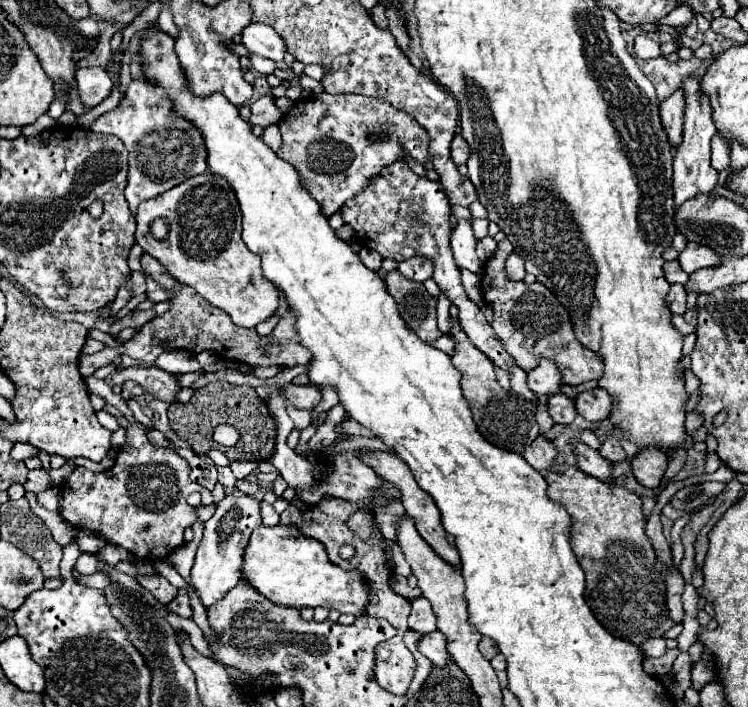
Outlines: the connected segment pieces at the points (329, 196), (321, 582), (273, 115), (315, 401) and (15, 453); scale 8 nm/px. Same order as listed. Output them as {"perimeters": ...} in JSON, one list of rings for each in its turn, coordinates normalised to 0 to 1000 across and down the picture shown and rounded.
{"perimeters":[[[[429,130],[400,141],[376,167],[373,181],[378,207],[370,212],[370,221],[397,238],[405,263],[432,291],[434,306],[456,297],[464,283],[485,272],[515,235],[544,221],[560,232],[576,229],[576,195],[544,158],[483,133]]],[[[346,744],[328,775],[325,818],[330,818],[349,840],[362,851],[389,860],[421,860],[432,857],[437,863],[451,863],[453,868],[488,871],[493,857],[493,837],[485,812],[480,806],[459,806],[448,801],[434,781],[434,772],[418,761],[402,755],[397,744]]],[[[360,130],[360,133],[352,133],[346,136],[338,147],[336,147],[336,178],[346,175],[346,178],[360,178],[360,175],[368,175],[368,170],[373,170],[378,161],[376,156],[370,153],[368,147],[368,136]]],[[[386,543],[386,546],[381,546],[381,560],[394,577],[402,577],[402,580],[424,577],[429,563],[432,563],[429,549],[418,546],[418,543],[408,543],[408,546]]],[[[20,625],[17,636],[15,636],[15,645],[17,645],[20,651],[33,651],[33,648],[49,645],[49,634],[41,631],[41,628],[33,628],[33,625]]]]}

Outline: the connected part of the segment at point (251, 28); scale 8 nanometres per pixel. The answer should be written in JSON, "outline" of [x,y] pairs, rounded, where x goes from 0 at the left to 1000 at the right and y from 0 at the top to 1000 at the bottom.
{"outline":[[[338,31],[325,42],[325,62],[330,65],[333,74],[346,76],[352,82],[362,82],[368,88],[376,88],[384,76],[384,65],[373,48],[357,34]]]}

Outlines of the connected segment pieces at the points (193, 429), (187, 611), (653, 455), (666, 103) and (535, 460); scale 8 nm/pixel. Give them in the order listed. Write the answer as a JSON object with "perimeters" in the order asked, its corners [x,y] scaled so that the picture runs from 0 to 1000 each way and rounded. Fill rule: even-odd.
{"perimeters":[[[[290,537],[277,543],[274,549],[266,549],[261,560],[250,569],[231,569],[226,574],[226,600],[239,614],[242,622],[253,622],[253,631],[266,645],[277,645],[282,636],[295,636],[309,653],[314,651],[336,651],[336,653],[352,653],[362,648],[368,636],[368,594],[357,580],[357,571],[344,560],[338,546],[317,546],[306,543],[301,537]],[[293,600],[306,600],[322,611],[322,620],[314,631],[293,631],[285,622],[285,608]]],[[[239,835],[239,840],[223,854],[223,863],[234,866],[242,874],[255,874],[258,863],[253,857],[253,840],[250,840],[250,835]]],[[[865,631],[854,636],[852,645],[844,651],[846,670],[857,687],[881,687],[892,665],[892,656],[894,656],[892,636],[881,631]]],[[[905,124],[894,139],[884,144],[884,173],[900,207],[910,201],[913,158],[916,158],[916,130],[913,124]]],[[[718,617],[707,631],[702,631],[699,648],[721,668],[734,665],[742,656],[745,648],[745,634],[737,622],[731,622],[729,617]]]]}

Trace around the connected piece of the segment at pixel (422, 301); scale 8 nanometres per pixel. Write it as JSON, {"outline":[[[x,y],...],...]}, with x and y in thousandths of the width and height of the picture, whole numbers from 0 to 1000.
{"outline":[[[525,382],[515,388],[515,402],[523,419],[531,424],[536,447],[566,484],[582,484],[592,475],[584,464],[584,447],[571,447],[571,413],[564,400],[549,399]]]}

